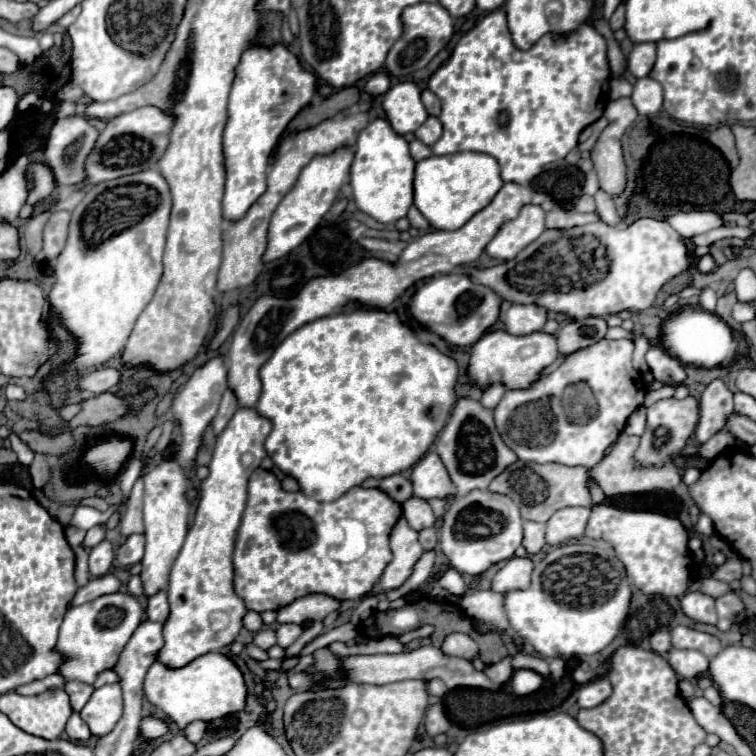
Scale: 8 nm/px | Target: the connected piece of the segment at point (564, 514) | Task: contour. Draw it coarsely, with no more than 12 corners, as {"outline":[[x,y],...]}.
{"outline":[[589,508],[557,510],[547,522],[547,544],[583,536]]}

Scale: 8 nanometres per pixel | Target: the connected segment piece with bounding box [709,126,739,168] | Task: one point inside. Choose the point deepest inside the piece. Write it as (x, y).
(722, 137)

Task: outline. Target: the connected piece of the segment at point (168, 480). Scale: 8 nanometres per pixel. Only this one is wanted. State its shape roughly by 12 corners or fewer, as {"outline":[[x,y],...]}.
{"outline":[[177,460],[145,476],[145,596],[185,542],[189,480]]}

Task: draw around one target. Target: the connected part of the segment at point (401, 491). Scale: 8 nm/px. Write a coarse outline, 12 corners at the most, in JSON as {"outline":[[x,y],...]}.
{"outline":[[393,474],[379,486],[399,504],[413,494],[411,482]]}

